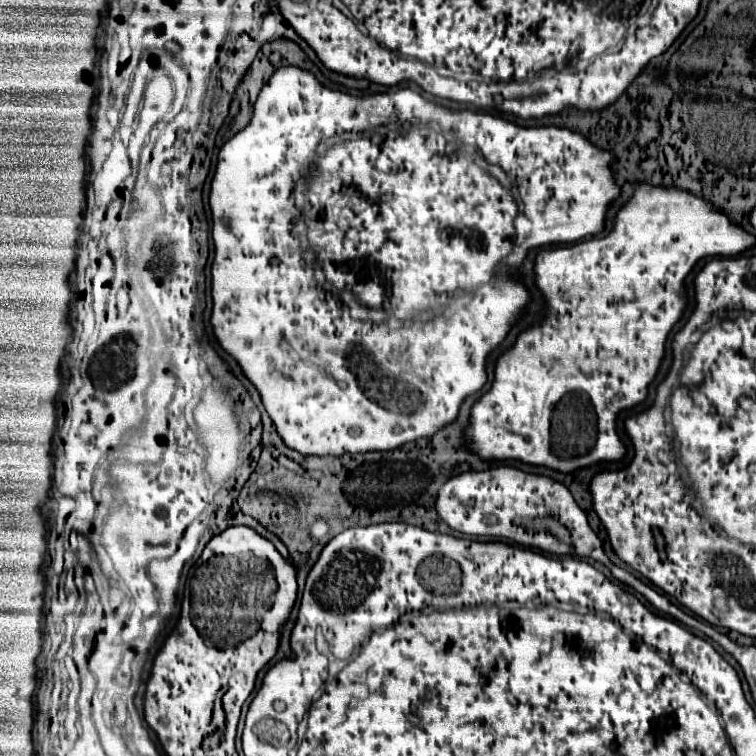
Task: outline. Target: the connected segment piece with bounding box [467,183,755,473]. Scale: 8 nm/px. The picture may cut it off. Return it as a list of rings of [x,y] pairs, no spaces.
[[[641,183],[635,189],[631,201],[617,213],[615,227],[607,237],[593,237],[569,247],[559,247],[559,249],[539,253],[535,263],[535,275],[537,275],[535,281],[537,281],[537,287],[547,297],[547,303],[549,303],[547,317],[541,325],[521,333],[513,349],[505,351],[505,355],[499,357],[491,391],[485,393],[471,409],[471,427],[467,429],[469,447],[477,455],[483,455],[483,459],[521,459],[525,463],[545,465],[563,473],[571,473],[575,469],[593,465],[597,461],[619,461],[625,455],[625,447],[617,435],[617,415],[619,411],[641,403],[647,395],[647,385],[655,379],[655,373],[663,359],[665,339],[671,327],[679,321],[681,311],[685,309],[685,303],[687,303],[685,291],[683,291],[683,279],[701,257],[711,257],[711,255],[731,257],[749,249],[753,243],[755,243],[755,237],[751,237],[739,227],[733,227],[733,223],[729,223],[729,219],[725,219],[725,215],[721,215],[717,207],[709,207],[705,199],[697,199],[695,195],[689,195],[687,191],[677,191],[675,187],[665,189],[665,187],[651,187],[647,183]]]

